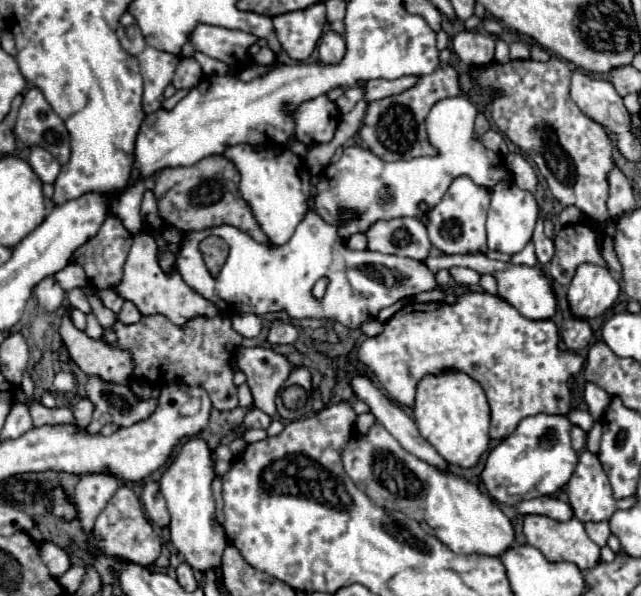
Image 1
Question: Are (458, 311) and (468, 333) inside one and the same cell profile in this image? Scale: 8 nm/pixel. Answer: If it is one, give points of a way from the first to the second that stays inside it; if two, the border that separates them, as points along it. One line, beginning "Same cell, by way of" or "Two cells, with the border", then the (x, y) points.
Same cell, by way of (474, 324)

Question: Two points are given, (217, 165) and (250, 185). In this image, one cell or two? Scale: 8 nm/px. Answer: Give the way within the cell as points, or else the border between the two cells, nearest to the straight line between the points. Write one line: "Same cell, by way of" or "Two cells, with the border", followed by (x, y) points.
Two cells, with the border (222, 155), (233, 164), (233, 168), (238, 172), (240, 176), (239, 192), (243, 200), (251, 207), (255, 220), (259, 224)

